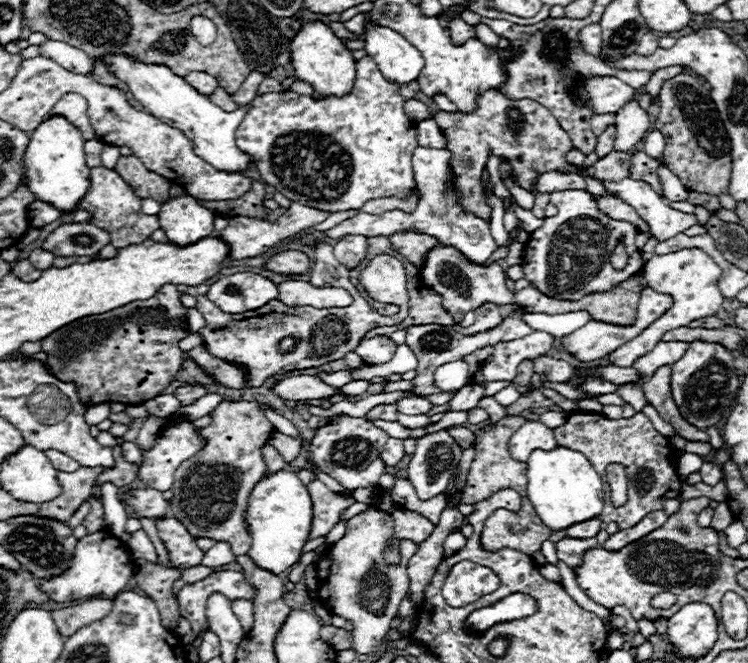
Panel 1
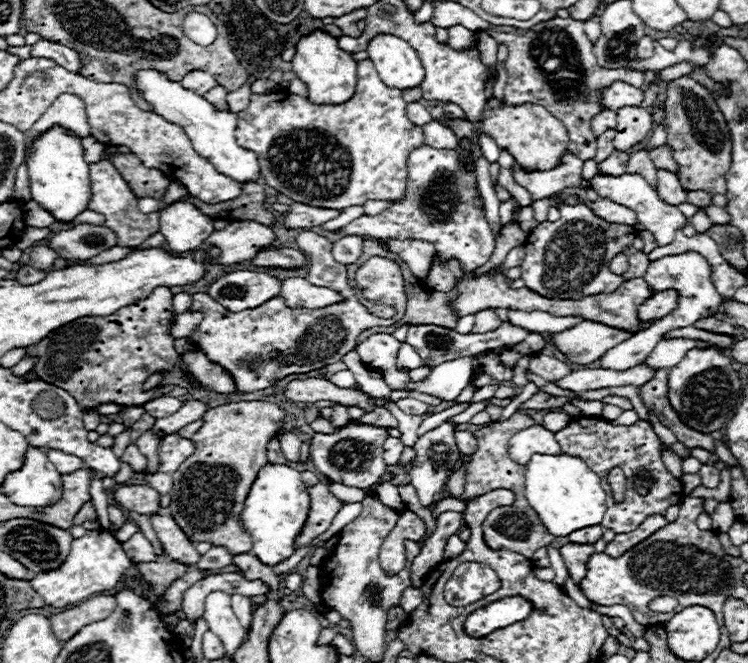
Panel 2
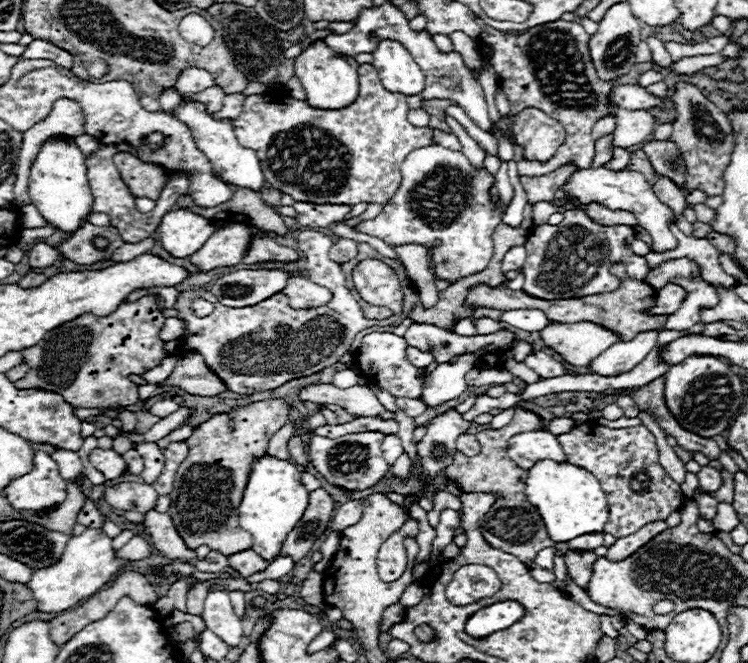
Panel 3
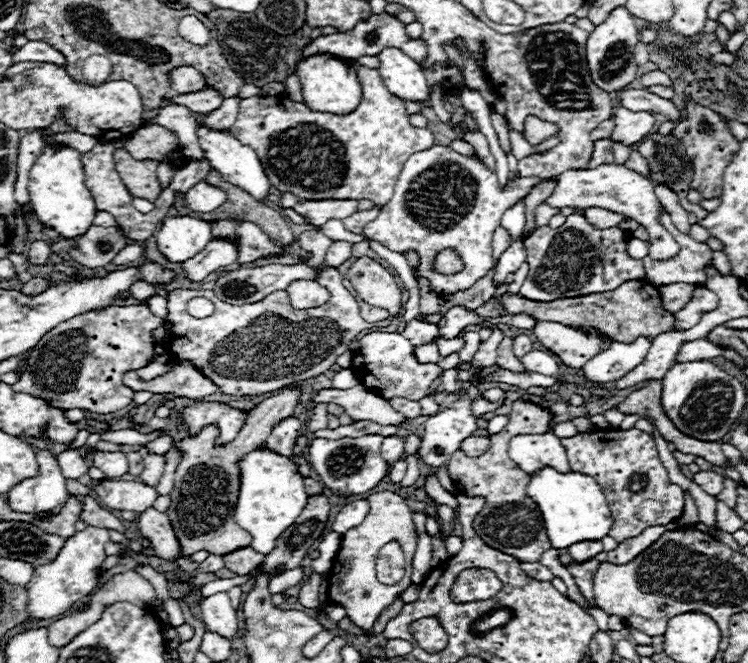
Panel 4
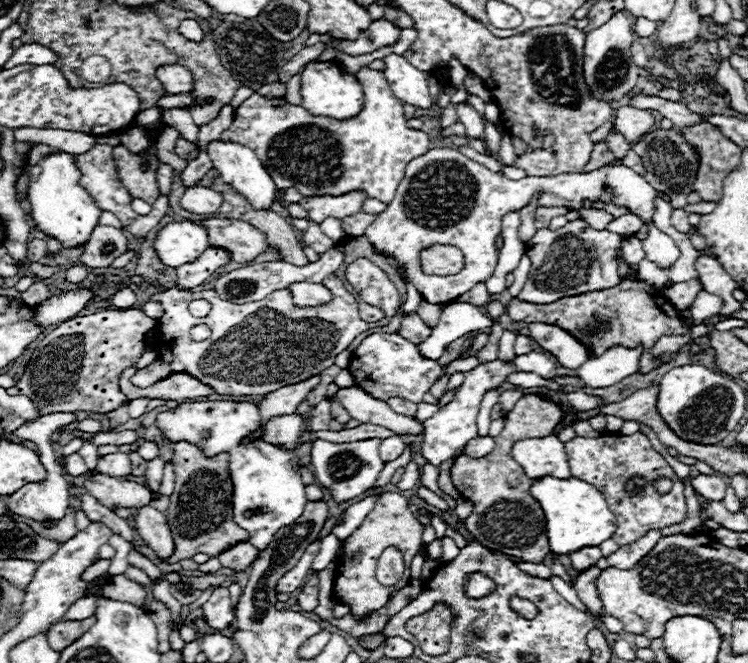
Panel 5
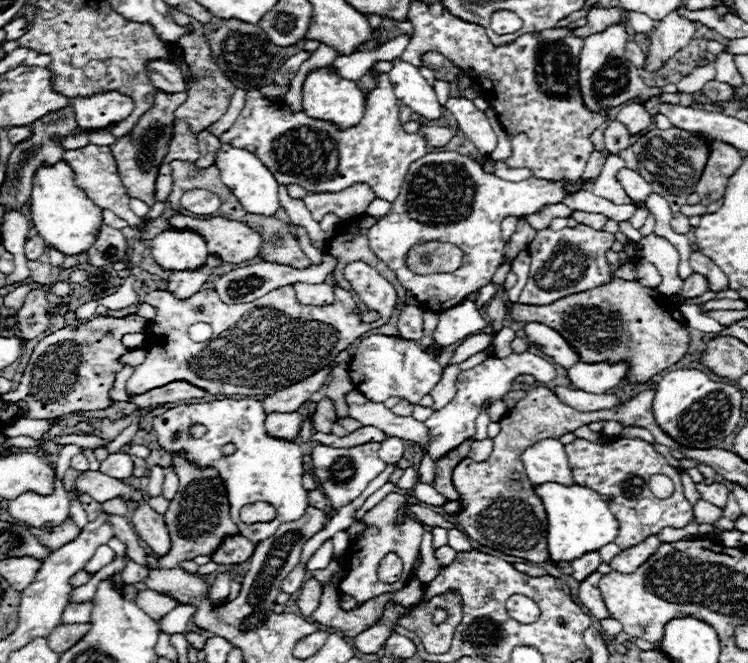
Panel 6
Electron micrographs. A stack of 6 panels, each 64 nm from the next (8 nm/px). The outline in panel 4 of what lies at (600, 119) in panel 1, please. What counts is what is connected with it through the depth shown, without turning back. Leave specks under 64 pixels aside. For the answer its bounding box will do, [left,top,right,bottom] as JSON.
[590,119,614,142]

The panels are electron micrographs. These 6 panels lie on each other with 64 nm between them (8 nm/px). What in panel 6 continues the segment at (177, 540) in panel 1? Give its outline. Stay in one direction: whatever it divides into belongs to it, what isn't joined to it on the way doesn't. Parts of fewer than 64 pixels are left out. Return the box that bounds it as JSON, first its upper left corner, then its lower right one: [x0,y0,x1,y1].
[130,502,170,556]

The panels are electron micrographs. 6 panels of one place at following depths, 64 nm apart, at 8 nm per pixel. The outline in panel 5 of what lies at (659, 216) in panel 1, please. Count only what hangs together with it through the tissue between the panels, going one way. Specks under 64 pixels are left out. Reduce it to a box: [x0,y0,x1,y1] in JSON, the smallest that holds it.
[364,148,680,304]

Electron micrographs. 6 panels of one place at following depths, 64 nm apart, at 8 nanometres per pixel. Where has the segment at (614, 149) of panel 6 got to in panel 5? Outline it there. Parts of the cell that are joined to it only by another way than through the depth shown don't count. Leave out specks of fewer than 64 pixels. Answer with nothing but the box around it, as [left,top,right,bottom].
[606,130,630,158]

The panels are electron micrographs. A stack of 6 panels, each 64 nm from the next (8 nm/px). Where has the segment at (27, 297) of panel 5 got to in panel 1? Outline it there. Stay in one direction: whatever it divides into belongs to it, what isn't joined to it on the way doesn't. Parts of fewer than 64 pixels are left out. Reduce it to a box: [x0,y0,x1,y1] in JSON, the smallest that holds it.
[12,260,42,282]

